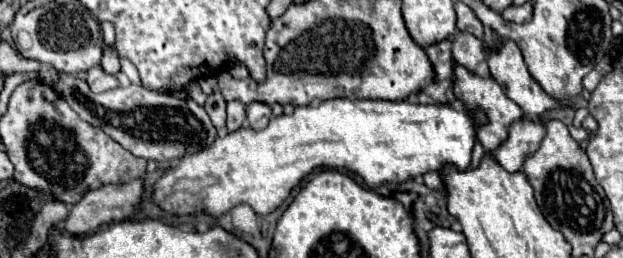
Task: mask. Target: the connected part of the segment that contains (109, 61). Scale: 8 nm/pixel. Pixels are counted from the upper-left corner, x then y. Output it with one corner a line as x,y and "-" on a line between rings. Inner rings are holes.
104,46
104,56
102,56
102,68
110,74
120,72
120,60
118,60
118,50
116,46

